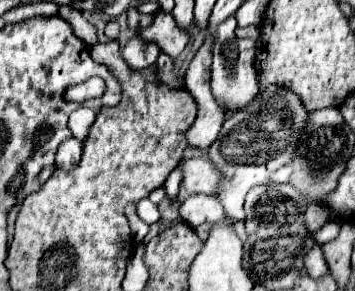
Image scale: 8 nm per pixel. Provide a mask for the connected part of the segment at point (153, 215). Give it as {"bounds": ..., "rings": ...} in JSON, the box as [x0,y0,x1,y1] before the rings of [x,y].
{"bounds":[137,199,161,223],"rings":[[[141,199],[137,203],[137,215],[145,221],[145,223],[157,223],[161,219],[161,213],[157,209],[157,205],[153,205],[149,199]]]}

